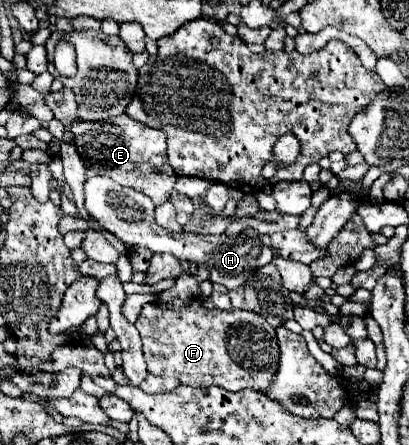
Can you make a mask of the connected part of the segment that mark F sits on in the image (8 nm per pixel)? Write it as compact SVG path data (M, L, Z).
M179 298L163 302L160 299L150 304L144 304L136 328L142 338L144 346L144 358L148 364L148 372L154 376L174 376L186 386L222 386L224 390L238 392L238 390L260 390L264 392L270 382L274 380L274 372L278 366L278 344L276 344L276 332L274 328L256 312L238 310L238 312L226 312L226 310L206 310L202 301L185 303Z

